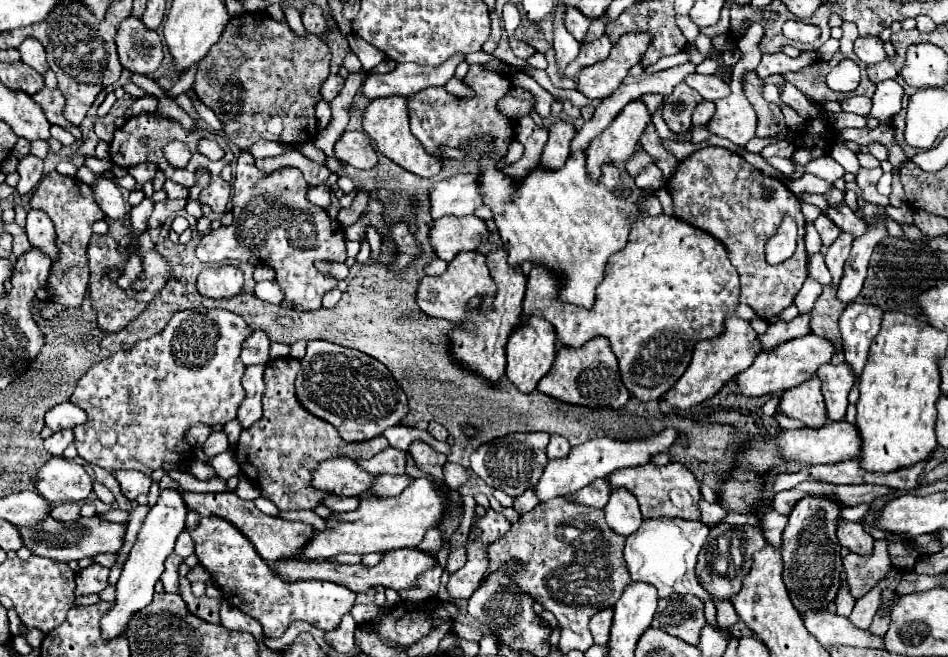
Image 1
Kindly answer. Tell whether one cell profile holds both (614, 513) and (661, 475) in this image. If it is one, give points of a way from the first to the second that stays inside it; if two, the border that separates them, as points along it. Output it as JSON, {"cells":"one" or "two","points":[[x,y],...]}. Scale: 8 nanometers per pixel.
{"cells":"two","points":[[610,491],[619,491],[620,489],[624,489],[624,491],[631,492],[631,494],[637,499],[641,514],[643,515],[644,519]]}

